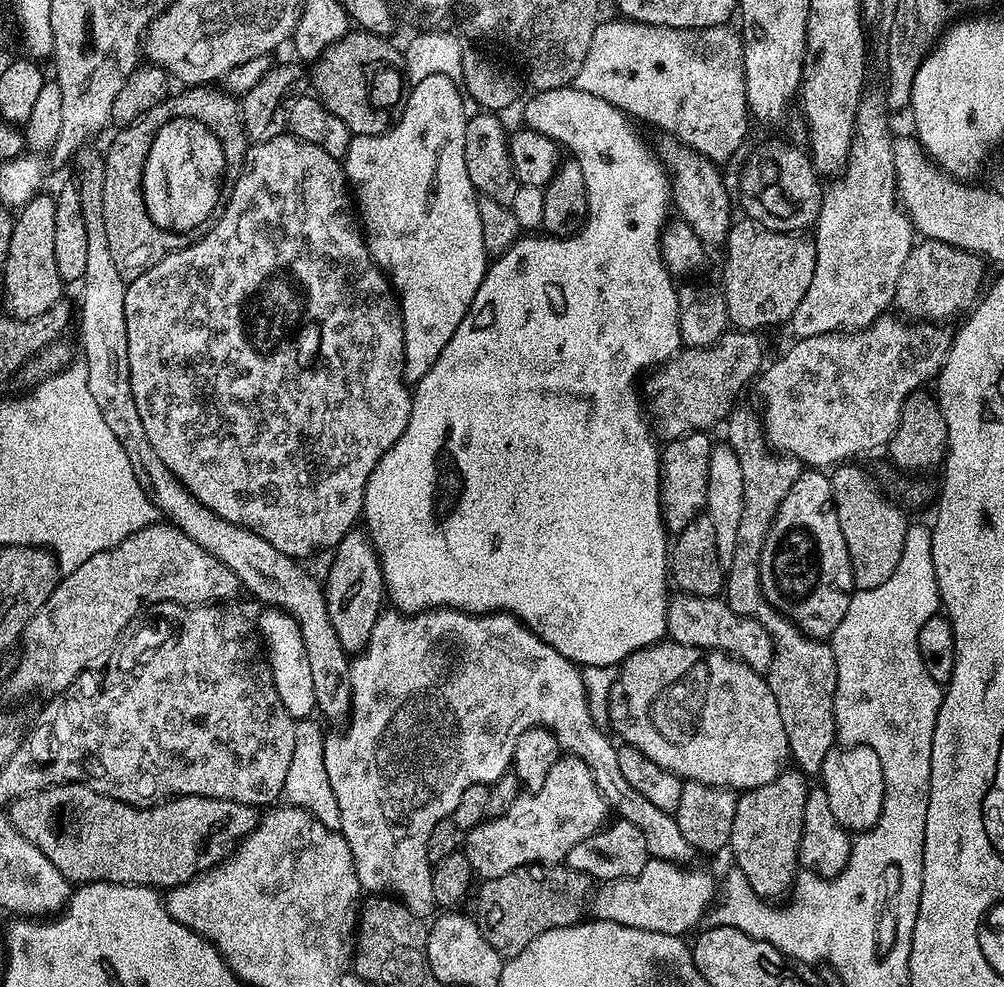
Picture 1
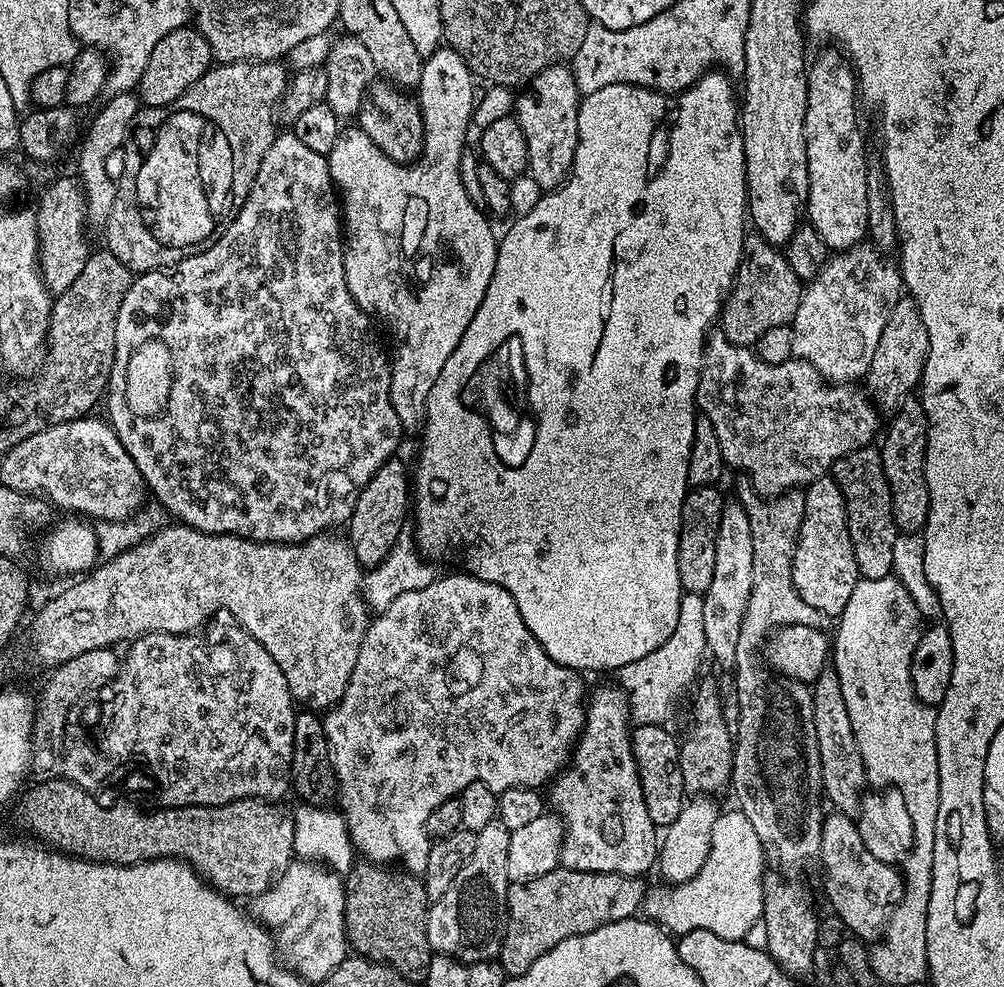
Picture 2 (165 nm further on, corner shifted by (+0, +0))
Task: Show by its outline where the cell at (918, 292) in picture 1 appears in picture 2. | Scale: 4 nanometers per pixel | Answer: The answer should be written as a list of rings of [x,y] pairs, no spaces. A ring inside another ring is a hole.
[[[901,298],[890,310],[890,318],[886,322],[886,330],[882,330],[882,338],[878,338],[878,350],[874,350],[874,362],[870,362],[870,370],[866,384],[872,387],[871,399],[877,409],[895,410],[909,395],[908,392],[921,383],[924,375],[924,363],[928,357],[928,335],[926,326],[920,317],[920,310],[911,298]]]

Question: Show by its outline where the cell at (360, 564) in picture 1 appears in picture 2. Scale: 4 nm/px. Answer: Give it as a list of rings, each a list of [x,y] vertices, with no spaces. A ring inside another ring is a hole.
[[[393,458],[386,461],[366,482],[362,494],[352,511],[352,517],[346,521],[346,539],[352,545],[358,562],[365,569],[374,569],[390,553],[399,532],[410,516],[410,468],[401,460]]]

